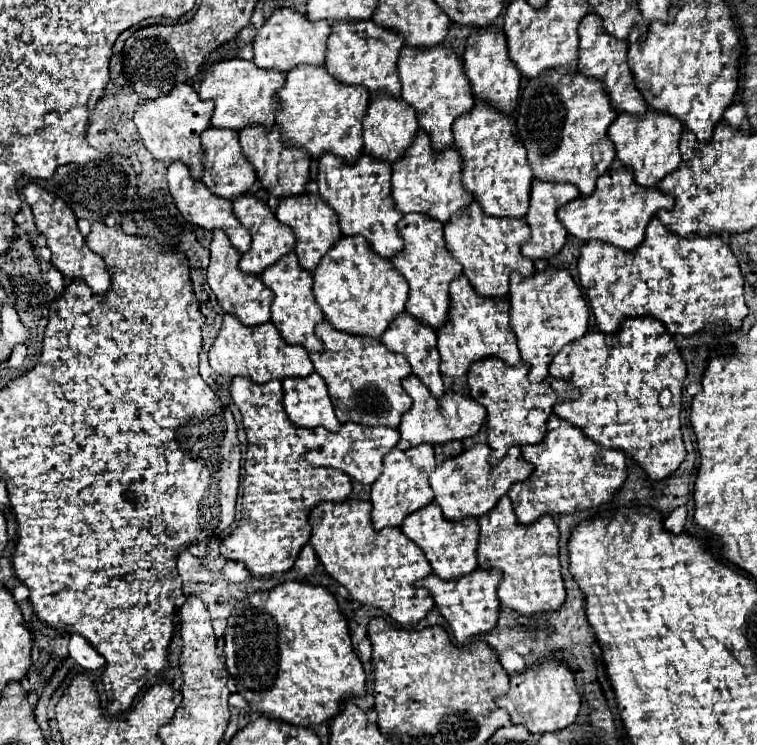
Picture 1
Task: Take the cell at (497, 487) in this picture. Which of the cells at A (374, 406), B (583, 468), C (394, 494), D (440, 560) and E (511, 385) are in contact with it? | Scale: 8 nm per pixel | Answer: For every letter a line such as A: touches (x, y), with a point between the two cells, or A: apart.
A: apart
B: touches (529, 474)
C: touches (429, 482)
D: touches (450, 519)
E: touches (503, 456)

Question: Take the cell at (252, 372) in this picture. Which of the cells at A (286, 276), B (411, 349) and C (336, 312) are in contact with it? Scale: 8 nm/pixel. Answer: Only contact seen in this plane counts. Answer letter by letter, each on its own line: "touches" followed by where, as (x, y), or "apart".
A: touches (286, 339)
B: apart
C: apart

